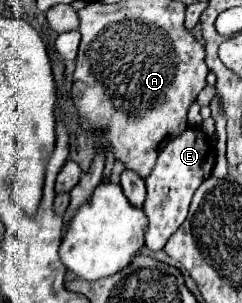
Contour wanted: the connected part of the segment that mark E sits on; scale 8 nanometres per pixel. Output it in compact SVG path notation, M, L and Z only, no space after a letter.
M196 128L184 130L176 140L172 140L158 156L158 162L152 170L152 174L146 178L148 196L144 202L144 212L150 220L150 226L146 230L146 248L152 252L160 252L168 238L182 226L182 220L188 214L190 200L196 192L196 188L210 176L214 166L214 148L206 134Z

